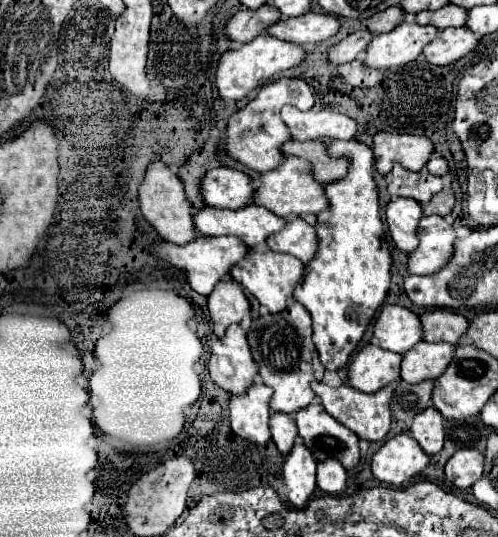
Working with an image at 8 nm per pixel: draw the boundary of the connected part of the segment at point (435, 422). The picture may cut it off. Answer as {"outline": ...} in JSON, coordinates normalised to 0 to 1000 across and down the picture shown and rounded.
{"outline":[[[857,758],[837,777],[829,777],[821,803],[857,847],[873,847],[886,840],[894,821],[894,795],[890,777],[886,769],[878,769],[873,758]]]}

